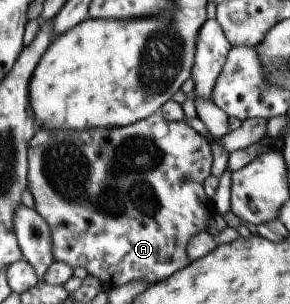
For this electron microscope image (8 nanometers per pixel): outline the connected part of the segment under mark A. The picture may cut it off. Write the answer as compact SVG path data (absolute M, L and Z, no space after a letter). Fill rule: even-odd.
M160 111L147 119L120 128L91 128L80 131L38 128L27 147L27 185L34 196L35 211L46 221L53 242L53 257L58 262L66 263L70 268L82 267L86 272L97 277L111 288L118 288L132 281L144 281L148 286L155 285L179 270L185 269L192 261L187 253L192 237L207 232L207 227L214 217L215 207L212 199L204 190L205 180L211 175L213 154L208 138L199 135L185 120L180 122L165 121Z

